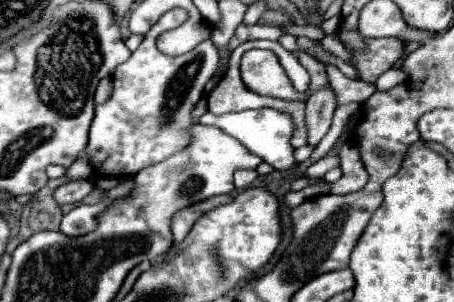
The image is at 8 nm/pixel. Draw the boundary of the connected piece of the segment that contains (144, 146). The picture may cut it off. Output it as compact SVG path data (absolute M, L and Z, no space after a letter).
M152 28L138 50L112 74L112 98L96 106L90 142L84 152L92 166L104 176L132 176L184 148L184 144L188 144L184 130L194 122L190 110L200 100L206 82L214 76L216 64L218 50L210 38L188 54L162 56L156 48L156 30Z

